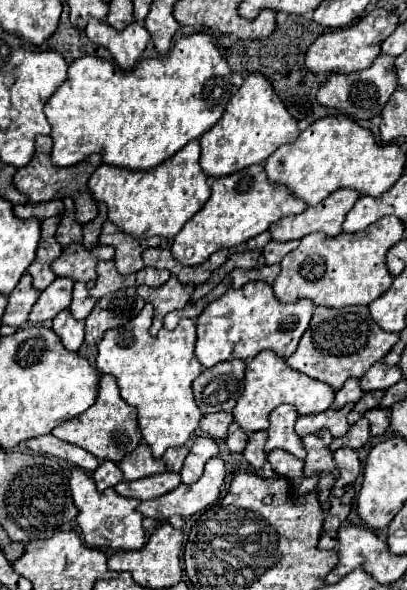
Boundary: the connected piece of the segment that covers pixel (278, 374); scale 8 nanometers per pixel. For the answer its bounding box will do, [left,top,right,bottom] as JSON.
[234,351,334,433]

